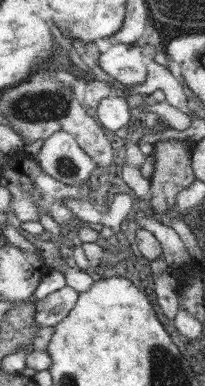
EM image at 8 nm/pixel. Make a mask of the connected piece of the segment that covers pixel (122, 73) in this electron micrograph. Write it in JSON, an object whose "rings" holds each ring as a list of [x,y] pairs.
{"rings":[[[118,42],[113,43],[104,54],[98,54],[96,66],[116,82],[129,85],[144,80],[147,60],[136,44]]]}

